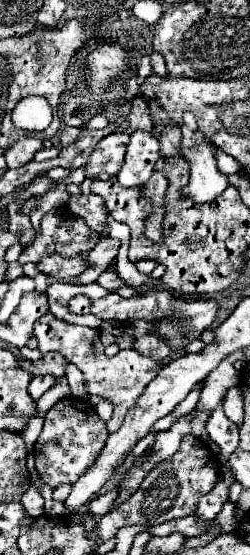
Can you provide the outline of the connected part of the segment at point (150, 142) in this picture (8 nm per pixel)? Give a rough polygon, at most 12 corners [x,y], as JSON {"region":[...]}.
{"region":[[146,131],[130,135],[118,173],[124,187],[144,185],[158,157],[158,139]]}

